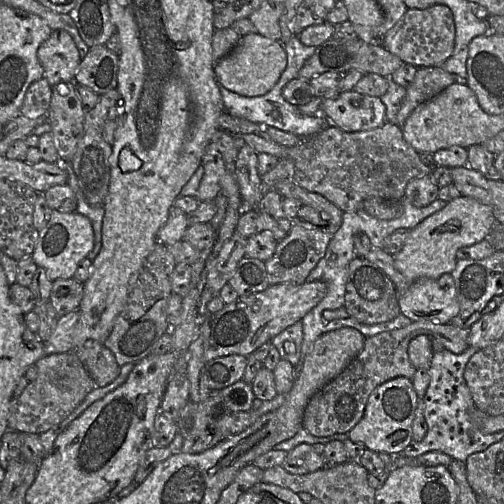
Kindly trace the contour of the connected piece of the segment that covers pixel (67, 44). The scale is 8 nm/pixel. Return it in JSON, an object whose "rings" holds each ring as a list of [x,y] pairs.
{"rings":[[[53,30],[37,52],[50,86],[60,82],[75,82],[75,74],[82,59],[72,36],[65,30]]]}

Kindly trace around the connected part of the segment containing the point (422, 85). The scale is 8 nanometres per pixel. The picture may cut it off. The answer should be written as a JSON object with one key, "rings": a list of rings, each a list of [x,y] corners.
{"rings":[[[440,67],[418,68],[397,114],[397,125],[405,124],[412,111],[452,84],[466,84],[466,79]]]}

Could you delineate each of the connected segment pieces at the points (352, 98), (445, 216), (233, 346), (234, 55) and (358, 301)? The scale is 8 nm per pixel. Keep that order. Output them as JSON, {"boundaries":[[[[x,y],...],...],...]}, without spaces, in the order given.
{"boundaries":[[[[350,90],[320,98],[321,113],[343,131],[371,130],[386,122],[386,107],[380,97]]],[[[460,195],[410,231],[402,249],[394,255],[394,266],[409,280],[437,279],[445,273],[452,273],[457,264],[457,251],[484,240],[494,223],[490,206]]],[[[323,281],[281,283],[225,304],[219,312],[208,314],[200,327],[205,361],[232,354],[248,357],[265,342],[272,340],[297,321],[301,321],[320,303],[326,293],[327,285]]],[[[259,33],[241,36],[237,45],[224,58],[215,63],[217,81],[230,91],[247,97],[267,93],[279,80],[287,65],[287,54],[280,41]]],[[[355,257],[348,267],[344,306],[350,317],[365,325],[388,322],[401,313],[393,281],[380,267],[360,257]]]]}

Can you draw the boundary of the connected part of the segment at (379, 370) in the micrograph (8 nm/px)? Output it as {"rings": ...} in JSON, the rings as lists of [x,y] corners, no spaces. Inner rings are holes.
{"rings":[[[429,320],[412,321],[403,328],[367,337],[358,356],[310,398],[304,410],[302,428],[316,437],[349,433],[362,419],[368,398],[379,385],[397,377],[413,379],[416,368],[410,362],[408,345],[414,337],[421,334],[438,340],[454,354],[461,354],[469,347],[469,329]]]}

